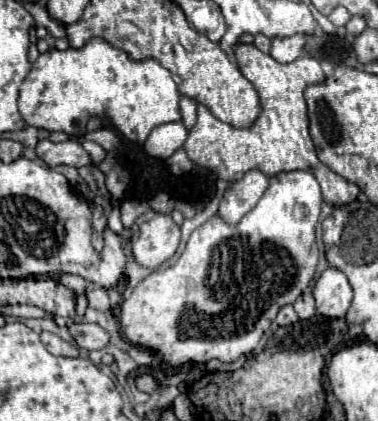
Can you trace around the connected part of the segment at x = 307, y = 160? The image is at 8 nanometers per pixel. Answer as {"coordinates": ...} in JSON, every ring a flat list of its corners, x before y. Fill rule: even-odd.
{"coordinates":[[245,43,235,45,233,53,241,73,253,83,253,87,259,93,261,113,251,127,235,129,233,125,225,125,223,121,213,117,213,113,205,105,199,105,197,123,189,131,189,137,183,145,189,159,205,169,211,169,223,181,237,181,251,169,259,169,269,177,281,171,295,171,295,169,311,171,319,181,323,199,327,203,331,205,353,203,357,199,359,187,355,183,345,181,341,175,337,175,317,159,315,145,309,135,309,119,307,119,303,89,307,85,321,83,325,79,319,61,309,55,303,55,293,63,283,65,277,63,271,55,261,53,255,45,245,45]]}

